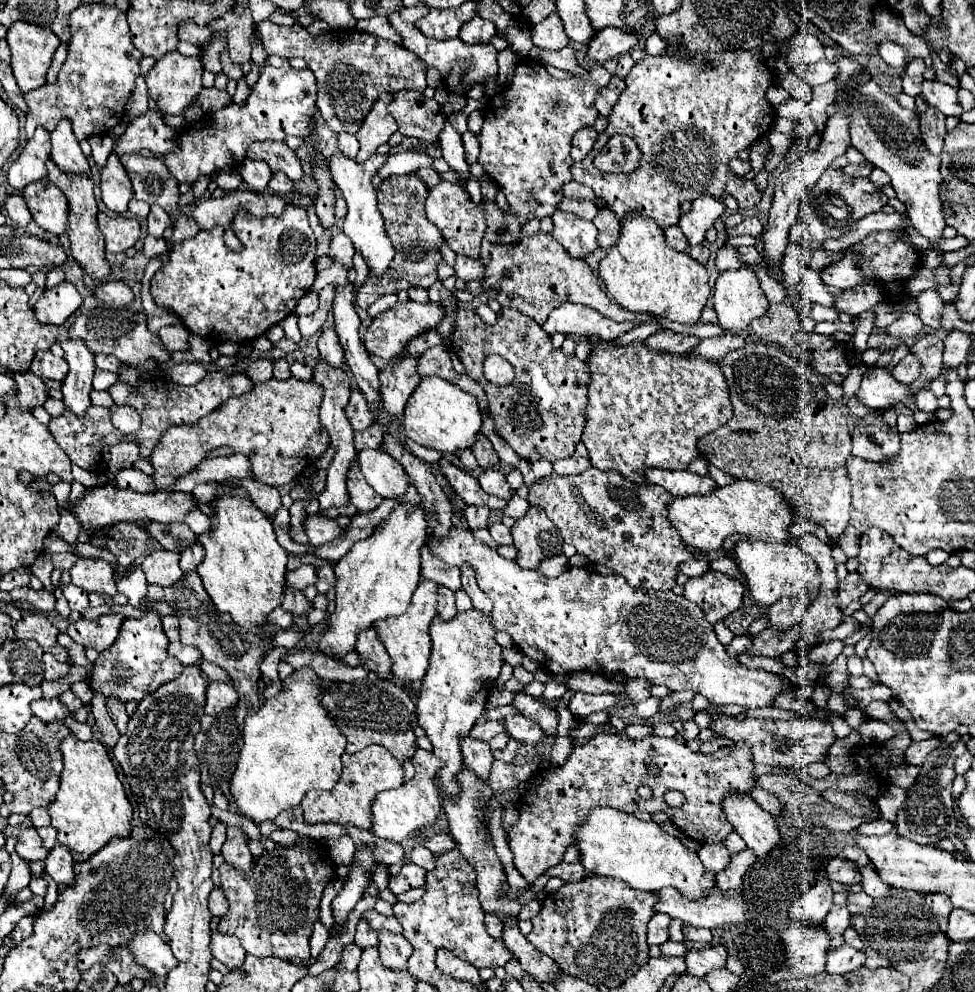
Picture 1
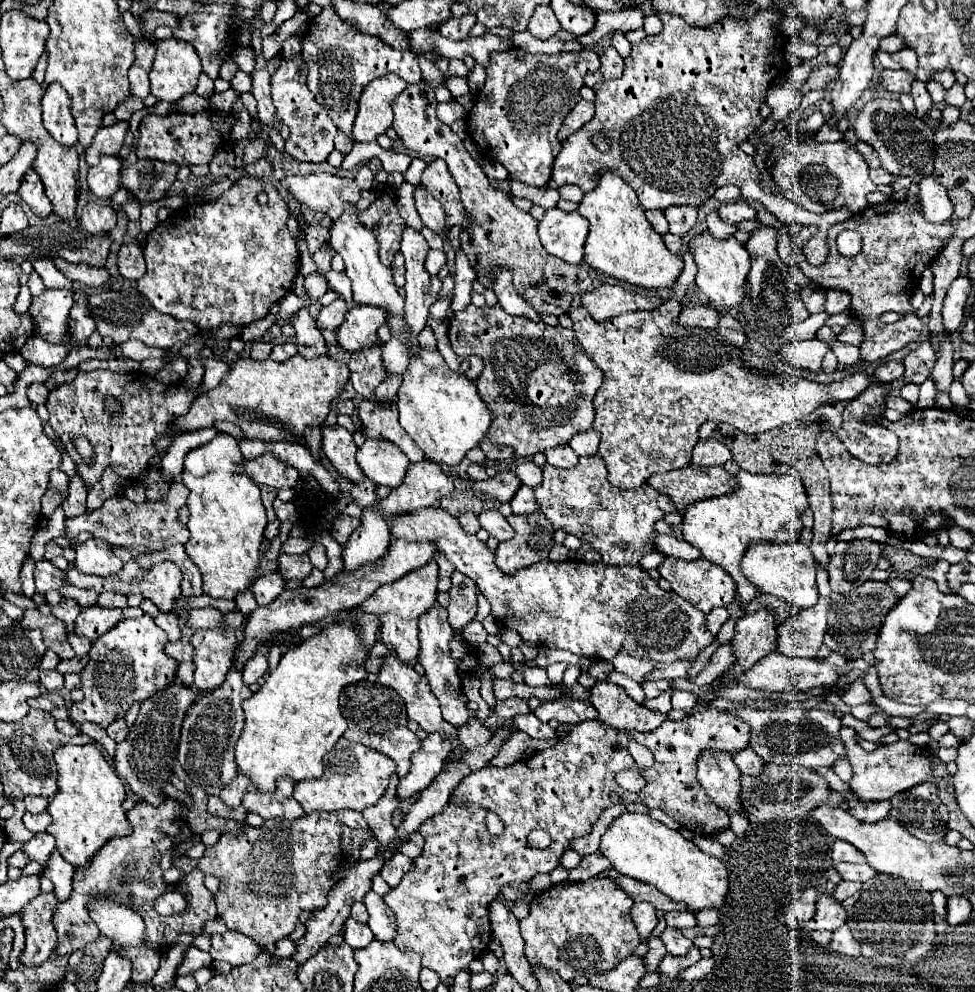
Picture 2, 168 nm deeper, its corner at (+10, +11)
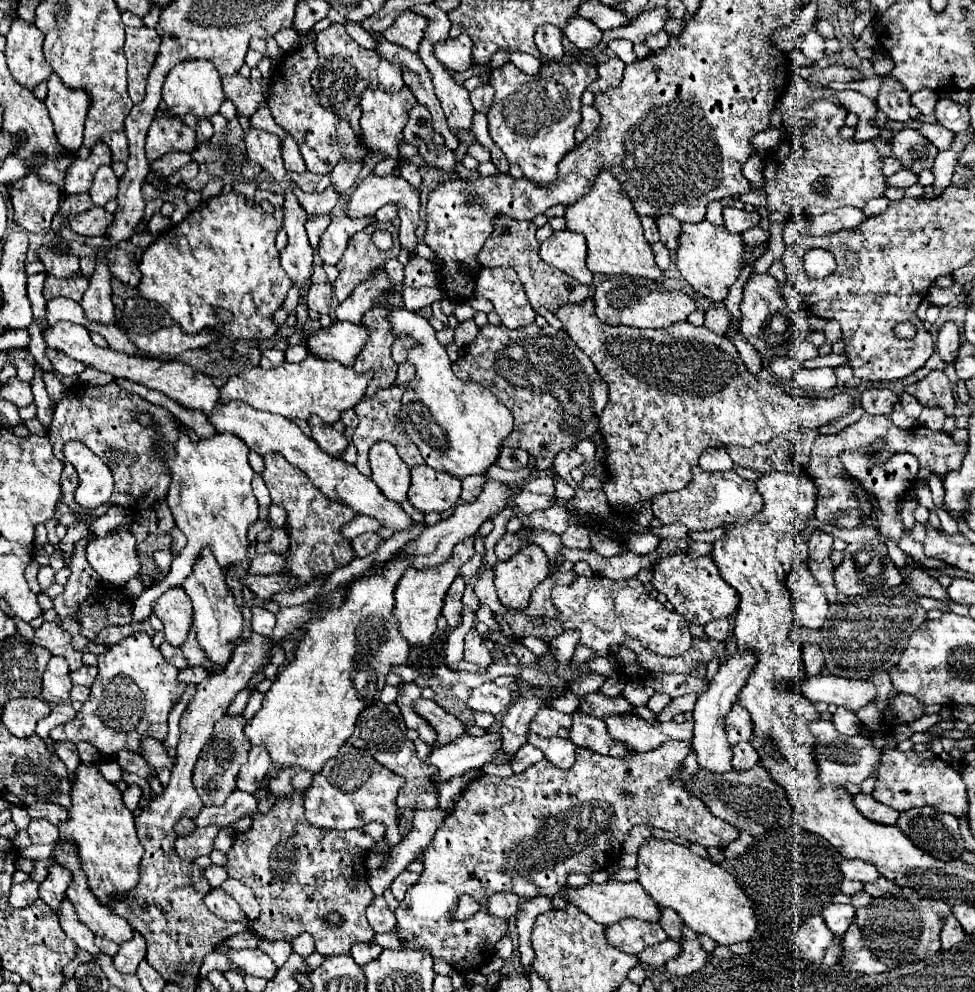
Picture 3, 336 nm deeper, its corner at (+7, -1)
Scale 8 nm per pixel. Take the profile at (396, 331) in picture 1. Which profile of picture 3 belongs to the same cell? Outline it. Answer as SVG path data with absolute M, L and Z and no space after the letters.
M334 322L330 328L322 328L310 336L308 348L312 354L324 360L336 360L344 366L352 366L360 348L368 342L368 330L364 324Z

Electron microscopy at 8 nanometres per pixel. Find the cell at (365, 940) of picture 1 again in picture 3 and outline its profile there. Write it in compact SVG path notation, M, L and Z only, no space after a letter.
M356 942L356 944L352 946L352 958L356 960L358 966L364 966L364 964L376 960L376 958L380 956L380 952L382 952L382 948L380 948L376 942L368 942L368 944Z

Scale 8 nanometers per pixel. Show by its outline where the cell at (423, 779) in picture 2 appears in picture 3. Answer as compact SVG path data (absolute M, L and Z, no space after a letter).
M486 732L480 738L462 736L458 740L450 742L450 744L444 744L444 746L438 746L438 748L432 750L430 762L438 768L438 774L432 776L432 782L434 784L442 784L442 782L448 782L452 776L464 774L464 772L468 772L472 768L482 768L488 762L506 762L506 760L510 760L510 758L506 758L500 752L500 734L498 732Z

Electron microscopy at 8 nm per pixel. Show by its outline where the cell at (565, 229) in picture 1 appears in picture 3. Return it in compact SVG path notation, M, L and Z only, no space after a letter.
M568 228L554 232L540 244L540 258L546 264L552 264L564 274L576 278L580 284L592 282L594 274L586 268L586 240L578 232L574 234Z

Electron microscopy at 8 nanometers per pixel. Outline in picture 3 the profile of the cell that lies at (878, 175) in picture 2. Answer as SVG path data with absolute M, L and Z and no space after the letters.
M902 168L900 172L896 172L894 176L888 178L888 188L900 188L900 190L904 190L904 188L916 184L916 182L918 182L918 176L912 174L910 170Z

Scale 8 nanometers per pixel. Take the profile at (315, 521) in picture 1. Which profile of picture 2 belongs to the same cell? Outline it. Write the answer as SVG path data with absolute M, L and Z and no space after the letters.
M343 514L341 518L337 518L333 522L333 536L337 538L339 544L345 544L349 540L349 536L361 526L361 520L359 518L351 518L347 514Z

